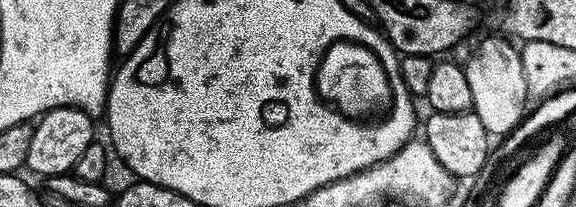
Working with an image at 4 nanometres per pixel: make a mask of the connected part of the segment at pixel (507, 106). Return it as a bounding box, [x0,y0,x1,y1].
[464,37,528,137]

